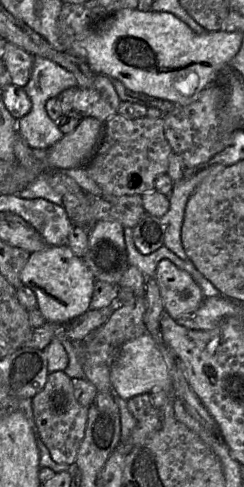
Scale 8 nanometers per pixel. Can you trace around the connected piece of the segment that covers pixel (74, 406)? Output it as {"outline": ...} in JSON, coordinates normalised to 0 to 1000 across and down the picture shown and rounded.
{"outline":[[[262,762],[197,768],[184,793],[131,817],[131,844],[164,899],[209,940],[234,951],[307,951],[357,873],[361,838],[307,817],[291,776]]]}

